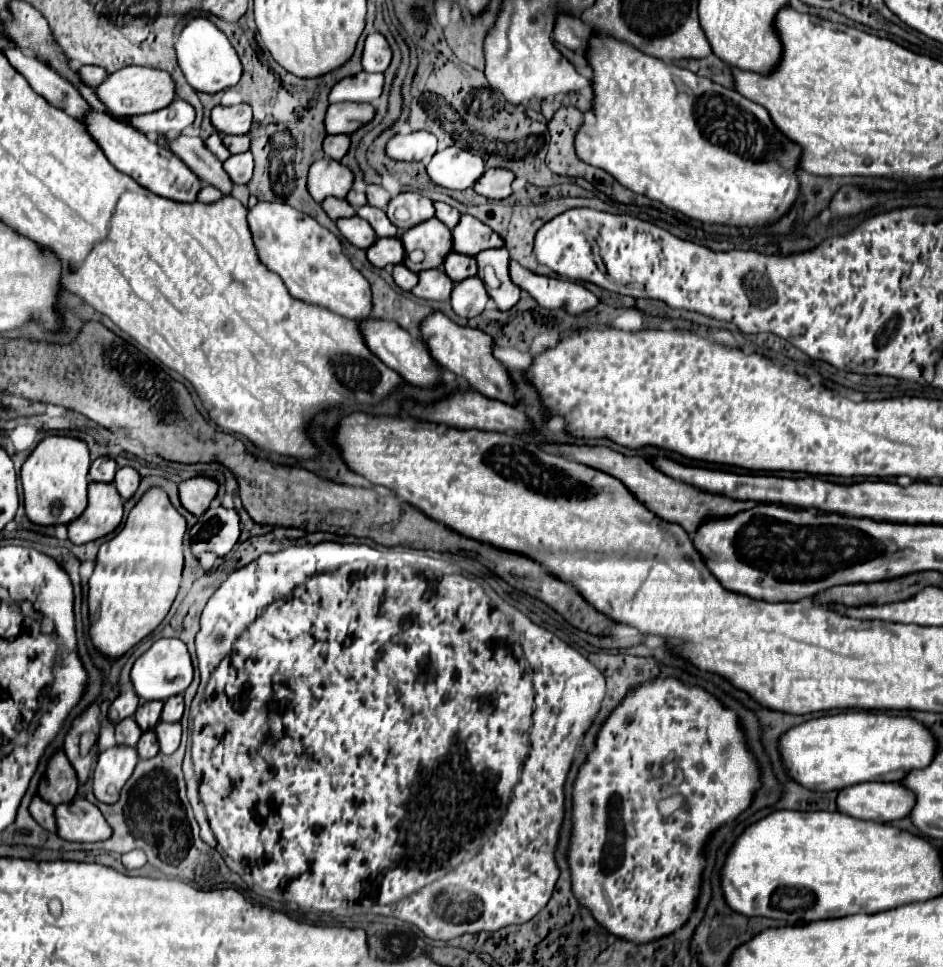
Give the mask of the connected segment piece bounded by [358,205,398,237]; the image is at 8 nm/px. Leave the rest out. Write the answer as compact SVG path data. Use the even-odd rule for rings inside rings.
M364 205L358 209L358 215L372 225L372 229L376 231L378 237L396 237L398 229L390 223L390 219L386 217L386 213L382 209L372 207L372 205Z

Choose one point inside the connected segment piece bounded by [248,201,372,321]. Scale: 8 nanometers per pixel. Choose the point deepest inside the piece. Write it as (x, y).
(309, 259)

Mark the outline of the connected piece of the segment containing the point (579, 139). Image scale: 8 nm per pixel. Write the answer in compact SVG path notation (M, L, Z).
M594 29L588 41L586 61L592 69L594 125L582 123L576 131L576 155L580 161L608 171L620 185L706 223L766 225L784 215L798 197L796 167L800 147L778 133L768 111L734 89L726 89L706 77L640 53L632 45Z

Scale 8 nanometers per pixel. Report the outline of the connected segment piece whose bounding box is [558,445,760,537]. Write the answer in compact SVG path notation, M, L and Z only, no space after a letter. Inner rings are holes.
M560 445L558 447L562 451L562 455L570 455L574 461L580 461L582 465L594 467L602 473L608 473L616 479L620 479L626 489L648 509L652 509L654 515L658 515L660 519L668 521L668 523L678 523L680 527L684 527L684 531L694 537L696 529L708 521L708 519L722 519L722 517L734 517L736 513L742 513L744 509L752 509L760 503L756 501L736 501L730 497L722 497L718 493L708 493L702 491L694 485L688 485L684 481L676 481L668 475L664 475L662 471L658 471L654 465L650 465L648 461L640 459L640 457L626 457L622 453L616 453L608 447L578 447L578 445Z

